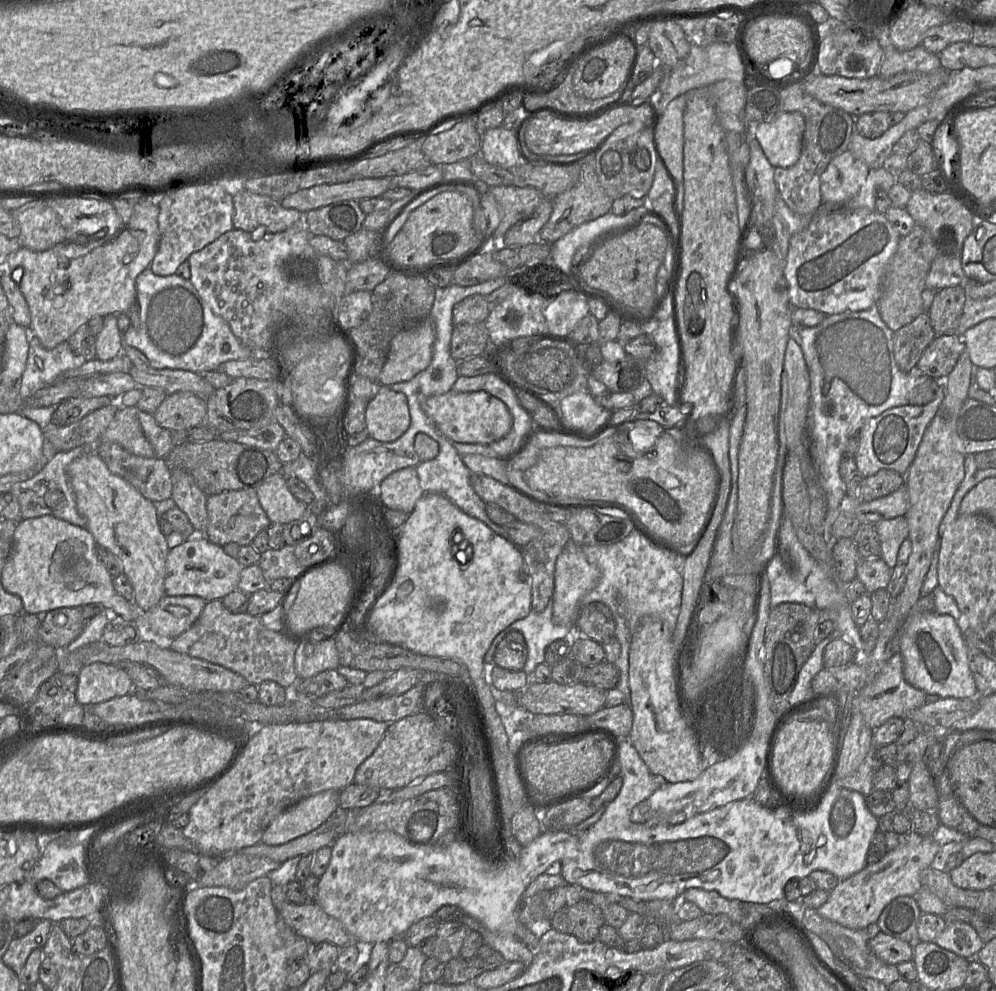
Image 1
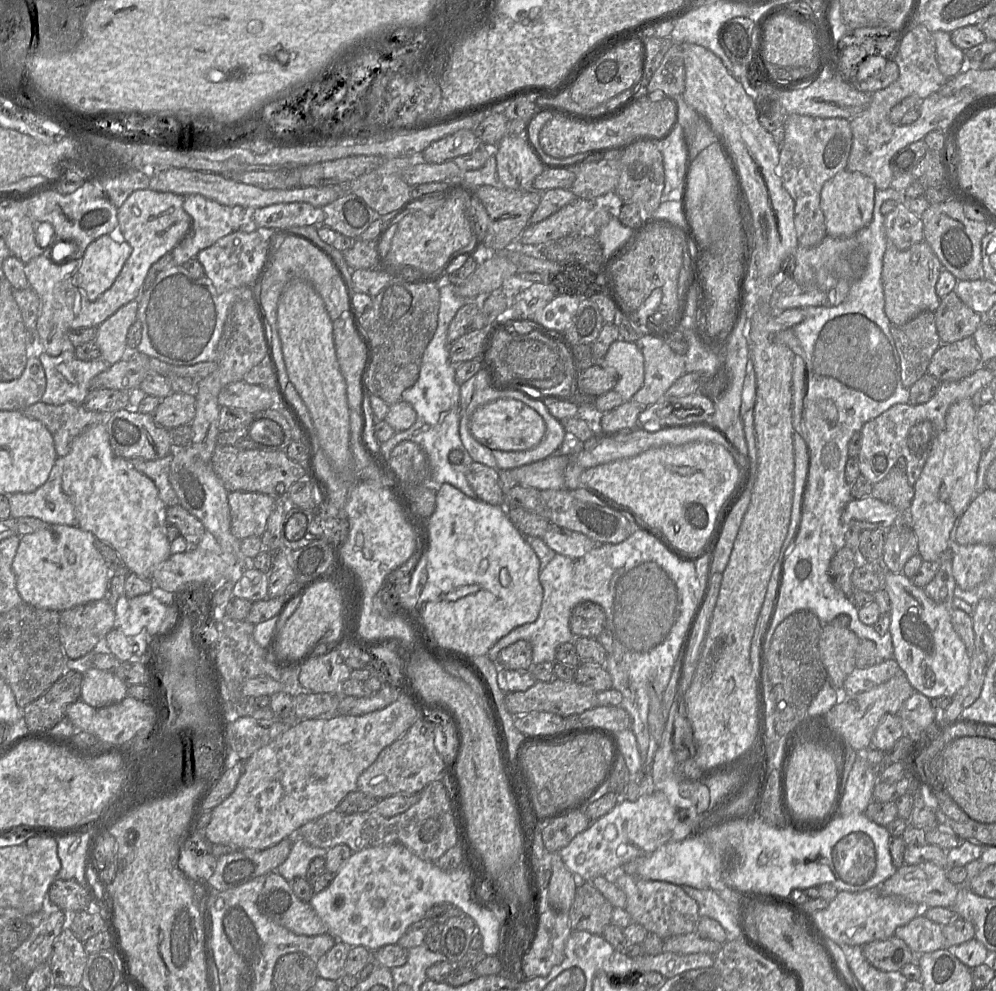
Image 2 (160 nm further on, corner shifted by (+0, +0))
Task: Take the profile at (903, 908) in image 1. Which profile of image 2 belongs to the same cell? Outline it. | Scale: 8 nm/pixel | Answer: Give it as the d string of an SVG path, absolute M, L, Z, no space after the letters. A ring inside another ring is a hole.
M919 914L906 925L898 927L894 936L904 941L917 957L945 947L942 927Z

